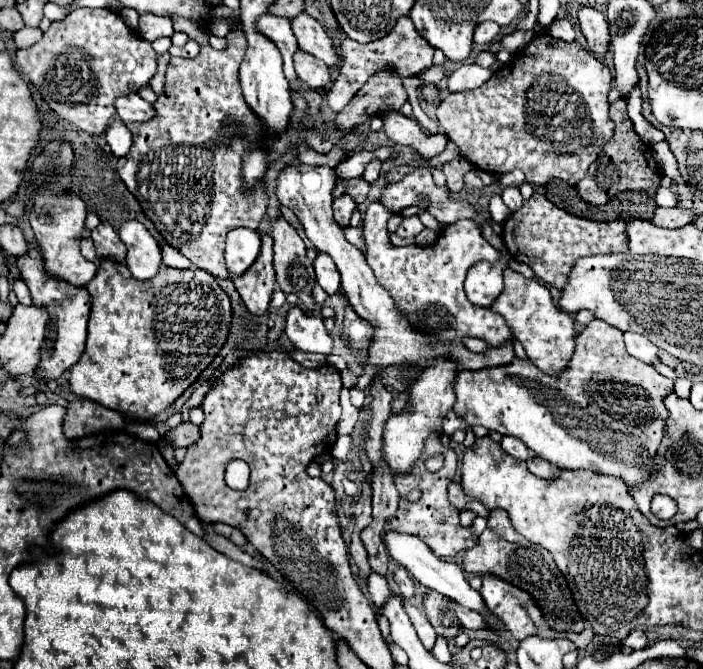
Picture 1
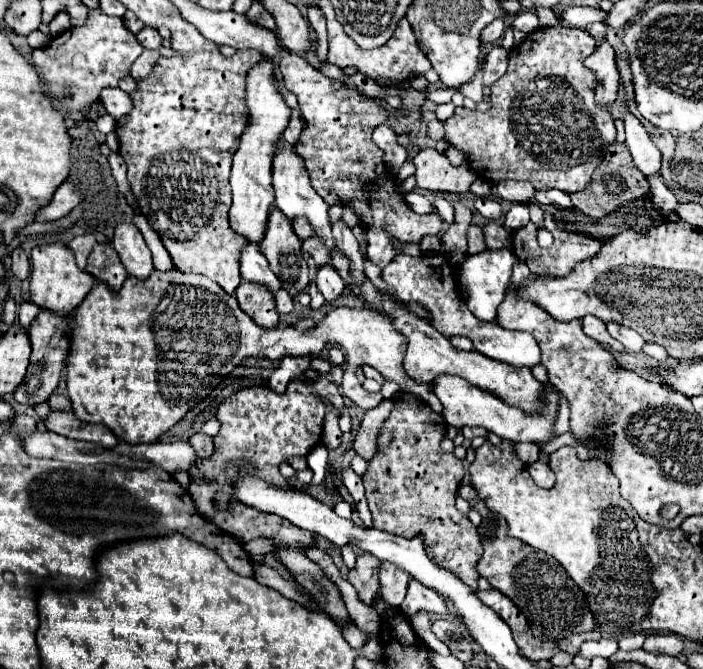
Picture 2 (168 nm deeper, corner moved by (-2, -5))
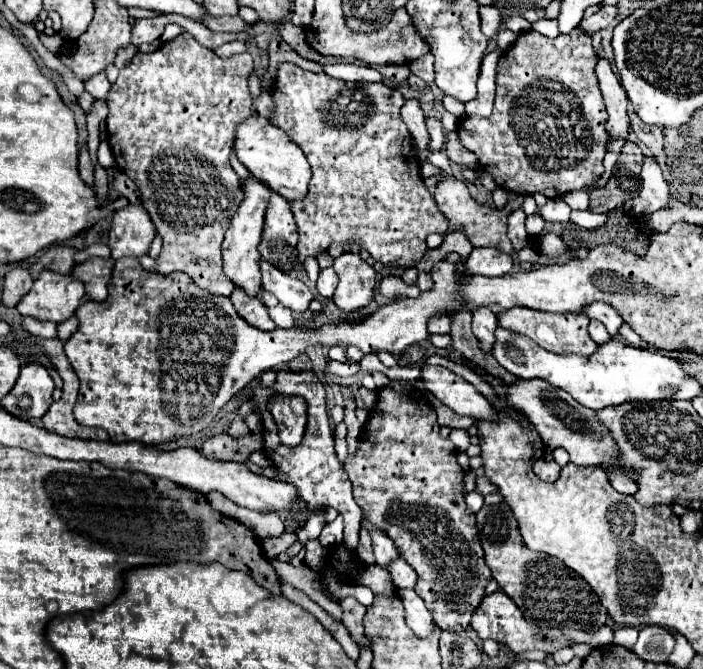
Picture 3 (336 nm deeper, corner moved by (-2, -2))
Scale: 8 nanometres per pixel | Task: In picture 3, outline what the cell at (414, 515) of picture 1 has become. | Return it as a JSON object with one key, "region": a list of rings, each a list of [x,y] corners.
{"region":[[[389,382],[379,390],[377,402],[369,412],[369,420],[359,434],[359,448],[345,460],[345,470],[353,484],[353,498],[363,510],[363,518],[387,532],[405,562],[417,572],[417,596],[423,598],[433,622],[441,630],[463,632],[471,624],[471,614],[479,608],[485,596],[485,586],[491,580],[491,570],[483,560],[483,548],[477,534],[475,514],[465,506],[463,468],[457,464],[457,448],[449,438],[441,438],[435,410],[417,394],[409,394],[413,384]]]}

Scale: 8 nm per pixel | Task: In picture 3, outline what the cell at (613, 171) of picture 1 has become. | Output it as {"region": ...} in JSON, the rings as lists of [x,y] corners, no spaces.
{"region":[[[625,142],[607,186],[591,192],[589,212],[605,214],[615,208],[621,208],[627,200],[635,198],[641,190],[641,178],[639,178],[641,166],[643,166],[641,148],[633,142]]]}

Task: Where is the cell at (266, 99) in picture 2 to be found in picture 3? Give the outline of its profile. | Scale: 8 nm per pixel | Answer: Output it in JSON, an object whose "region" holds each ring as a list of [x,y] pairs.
{"region":[[[249,178],[247,182],[241,184],[241,188],[243,188],[245,198],[243,198],[237,214],[233,216],[231,228],[227,230],[225,240],[223,240],[223,246],[221,246],[223,248],[223,254],[221,254],[221,258],[223,258],[223,274],[237,288],[245,290],[251,296],[257,296],[259,290],[261,290],[261,270],[259,270],[261,256],[257,252],[257,246],[259,246],[261,232],[263,232],[263,214],[265,214],[269,196],[271,196],[271,188],[267,188],[257,178]]]}

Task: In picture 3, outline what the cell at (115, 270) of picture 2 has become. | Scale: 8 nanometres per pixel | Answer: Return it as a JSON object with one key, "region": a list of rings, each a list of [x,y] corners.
{"region":[[[91,258],[83,264],[77,264],[71,270],[71,276],[85,284],[85,294],[89,300],[103,302],[107,298],[107,282],[113,270],[111,258]]]}

